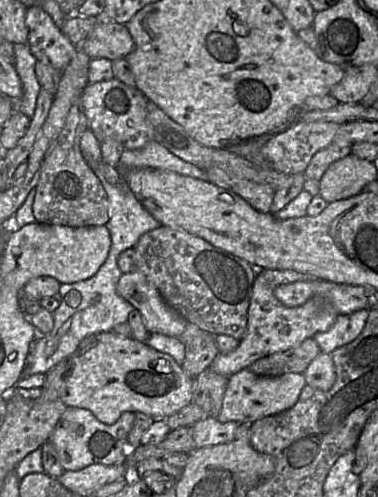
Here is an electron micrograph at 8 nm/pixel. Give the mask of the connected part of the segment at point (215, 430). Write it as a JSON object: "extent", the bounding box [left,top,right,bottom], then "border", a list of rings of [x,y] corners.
{"extent":[191,417,239,448],"border":[[[206,417],[191,426],[196,448],[228,443],[234,440],[239,426],[237,422],[220,422],[215,417]]]}

